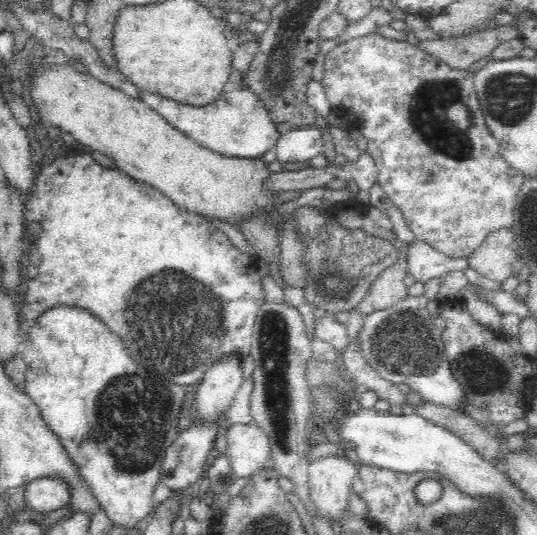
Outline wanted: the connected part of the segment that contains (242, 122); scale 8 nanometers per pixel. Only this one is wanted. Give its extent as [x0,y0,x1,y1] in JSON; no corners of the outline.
[142,41,281,158]

